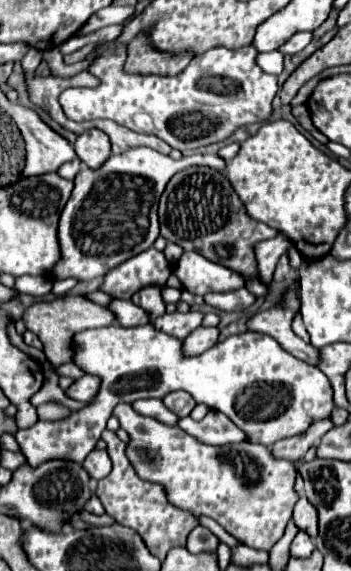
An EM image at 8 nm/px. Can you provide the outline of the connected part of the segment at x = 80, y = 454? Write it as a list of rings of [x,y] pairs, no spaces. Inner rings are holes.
[[[113,323],[74,334],[72,362],[86,374],[98,376],[100,390],[88,406],[66,418],[38,420],[32,428],[18,430],[16,438],[28,464],[32,468],[48,460],[72,460],[82,464],[100,440],[116,404],[132,404],[140,398],[162,398],[174,390],[186,390],[196,402],[206,404],[210,410],[224,412],[246,434],[248,442],[266,448],[282,438],[306,432],[310,424],[318,420],[330,418],[334,400],[326,374],[290,356],[266,334],[244,332],[230,336],[196,358],[184,356],[180,346],[180,340],[156,332],[154,326],[122,328]]]

